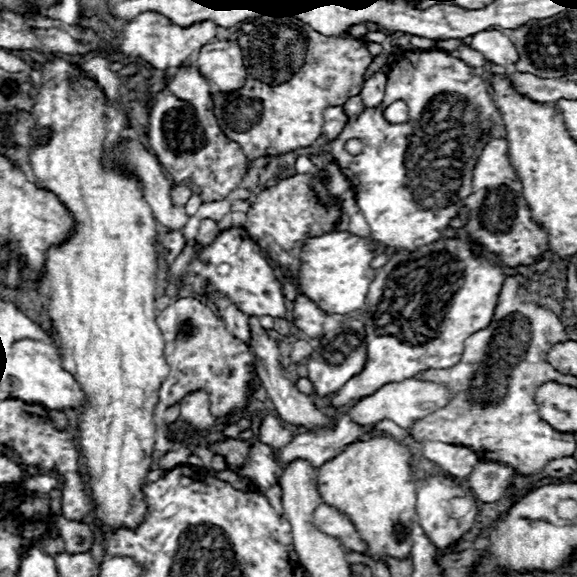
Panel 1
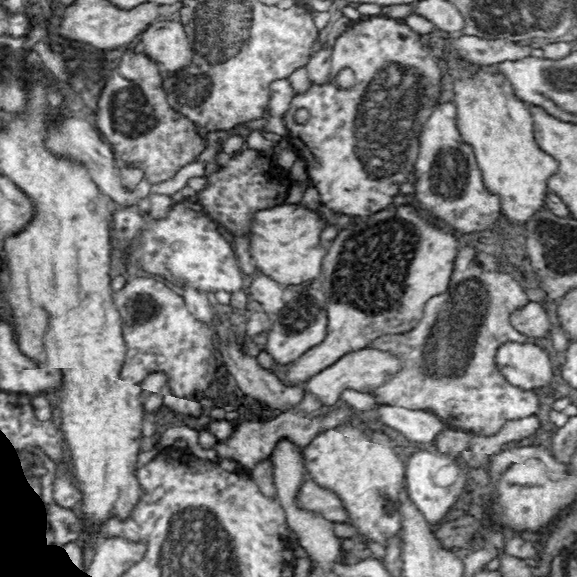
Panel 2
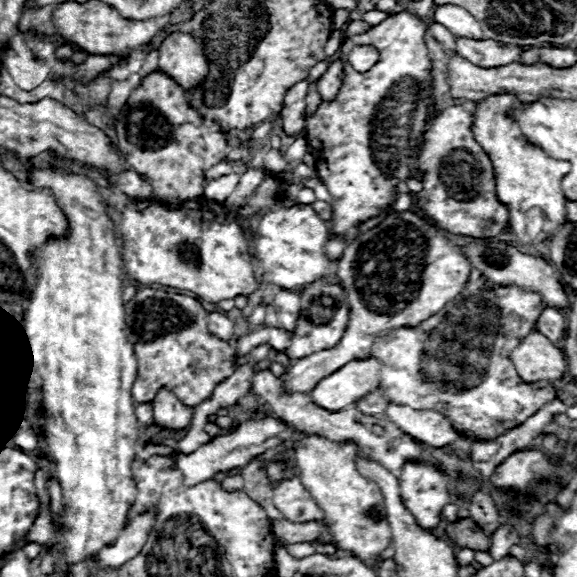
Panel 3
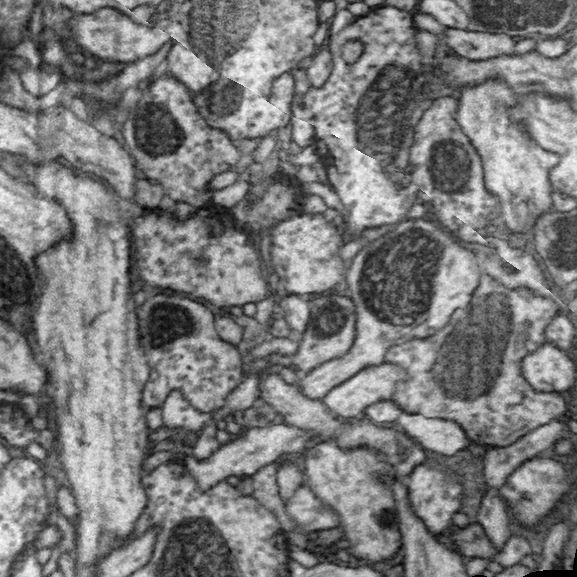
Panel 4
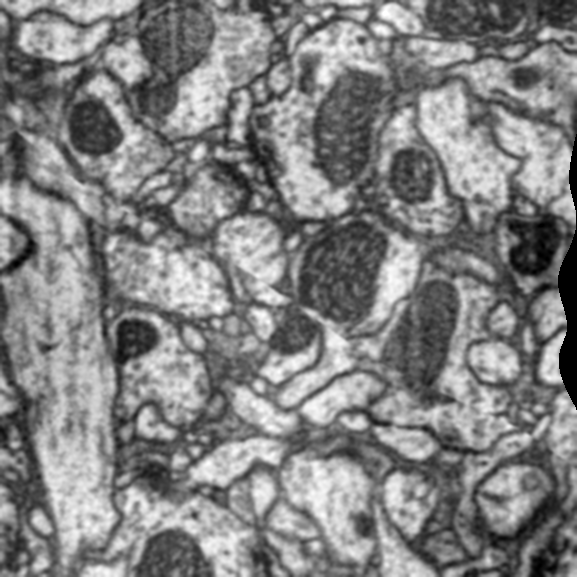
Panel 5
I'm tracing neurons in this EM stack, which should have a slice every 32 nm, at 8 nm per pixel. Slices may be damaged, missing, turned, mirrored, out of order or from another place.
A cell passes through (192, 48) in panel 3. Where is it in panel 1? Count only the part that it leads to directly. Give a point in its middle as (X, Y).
(223, 62)

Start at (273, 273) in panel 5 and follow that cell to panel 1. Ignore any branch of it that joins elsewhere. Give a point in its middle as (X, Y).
(335, 271)

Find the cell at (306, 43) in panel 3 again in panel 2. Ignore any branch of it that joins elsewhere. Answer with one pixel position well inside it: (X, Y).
(223, 95)

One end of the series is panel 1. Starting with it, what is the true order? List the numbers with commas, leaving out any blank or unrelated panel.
1, 2, 5, 4, 3

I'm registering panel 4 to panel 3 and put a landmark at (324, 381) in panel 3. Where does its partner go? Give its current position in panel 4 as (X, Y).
(335, 389)

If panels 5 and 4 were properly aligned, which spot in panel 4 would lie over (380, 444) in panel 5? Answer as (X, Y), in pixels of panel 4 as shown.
(407, 434)

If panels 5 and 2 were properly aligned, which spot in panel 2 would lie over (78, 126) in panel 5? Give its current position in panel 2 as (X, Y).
(117, 113)

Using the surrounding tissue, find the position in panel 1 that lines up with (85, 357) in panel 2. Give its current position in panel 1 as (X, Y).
(126, 376)

